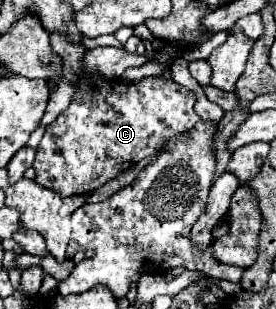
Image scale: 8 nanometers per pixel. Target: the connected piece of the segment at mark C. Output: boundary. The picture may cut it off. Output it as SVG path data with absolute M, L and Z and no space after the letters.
M57 31L49 35L49 41L53 53L61 57L63 65L57 77L47 79L47 87L53 89L59 79L65 79L75 87L75 95L69 107L47 125L37 147L37 157L33 161L35 183L45 189L51 189L61 197L89 193L131 169L141 159L151 157L165 145L165 141L187 133L199 121L193 109L193 91L175 81L167 77L145 77L137 83L105 79L99 73L85 69L83 55L89 49L73 45Z

